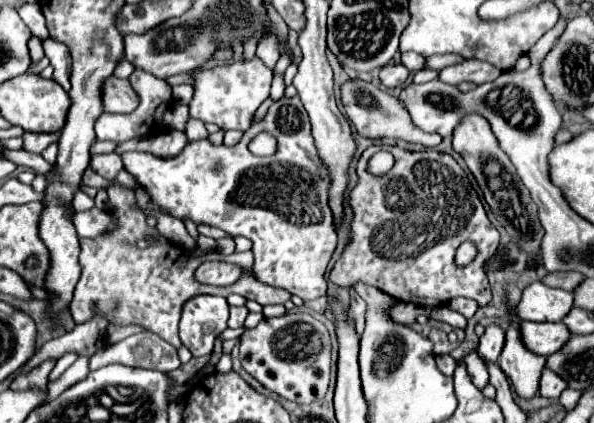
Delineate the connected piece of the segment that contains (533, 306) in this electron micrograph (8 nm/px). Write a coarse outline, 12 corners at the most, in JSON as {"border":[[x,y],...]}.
{"border":[[533,282],[517,312],[531,322],[561,322],[573,292]]}

